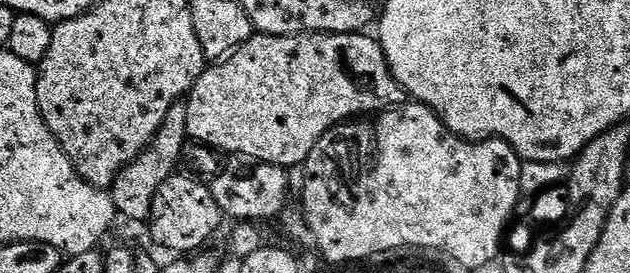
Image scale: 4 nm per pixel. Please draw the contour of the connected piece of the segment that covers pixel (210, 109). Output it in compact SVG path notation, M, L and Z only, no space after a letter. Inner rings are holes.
M259 32L253 33L249 42L242 44L242 48L235 50L229 58L205 68L202 76L194 84L194 88L188 93L186 122L189 139L212 146L225 155L236 154L232 156L239 156L244 160L265 162L266 164L274 164L285 168L293 168L292 166L296 165L296 167L299 167L307 162L314 144L318 144L321 136L332 127L355 119L357 116L372 116L377 112L390 110L405 101L405 92L396 82L396 77L392 75L392 69L388 67L384 49L380 47L380 43L375 37L367 38L368 36L364 32L359 34L295 34L294 36L270 36Z

